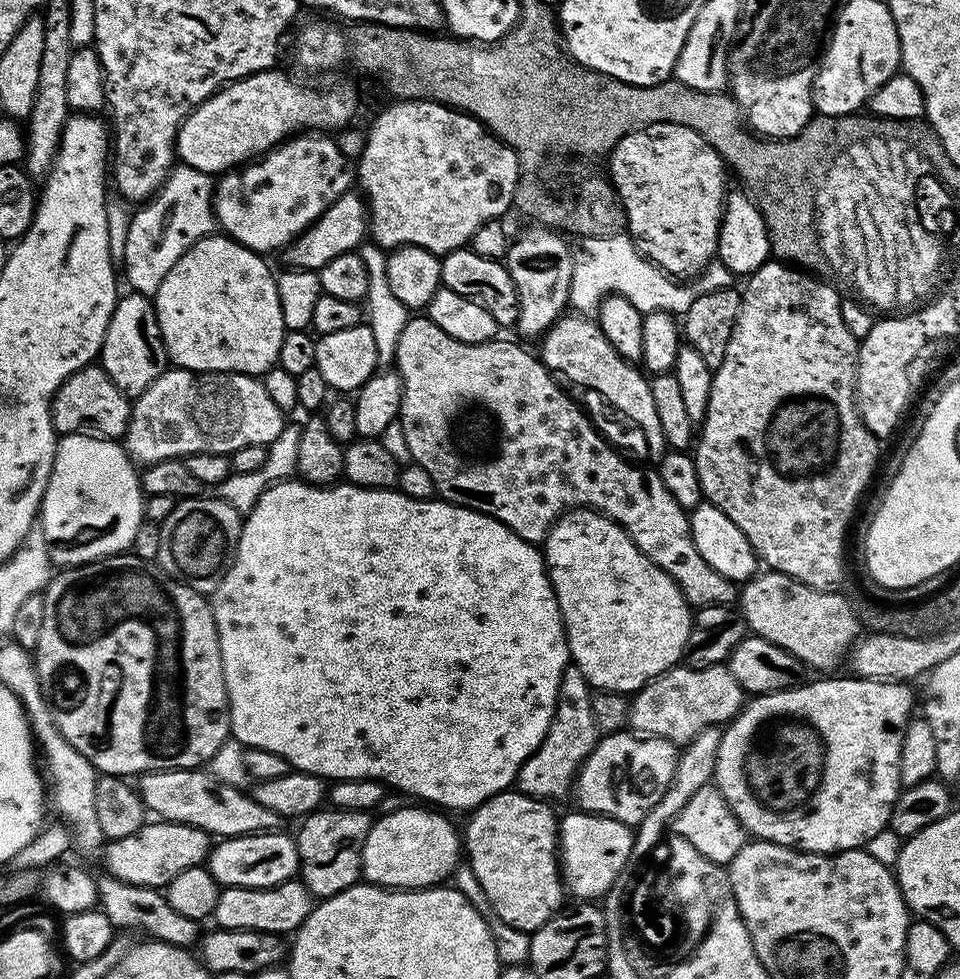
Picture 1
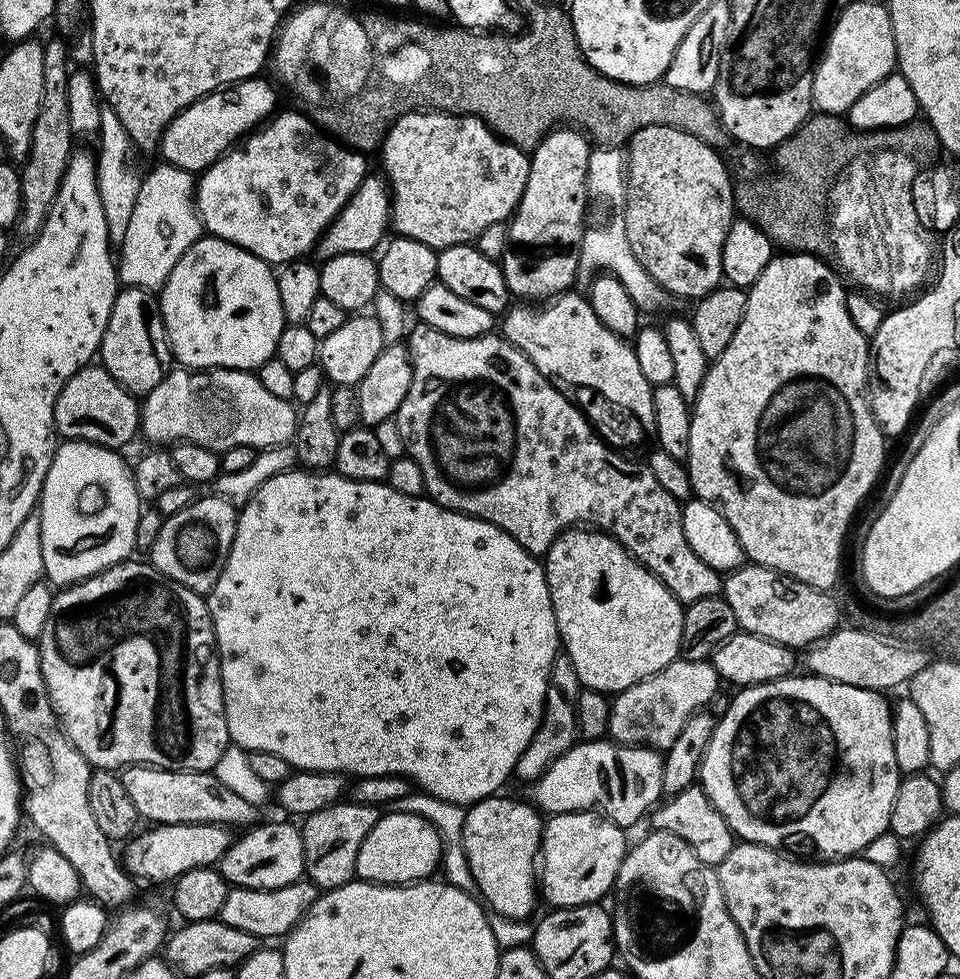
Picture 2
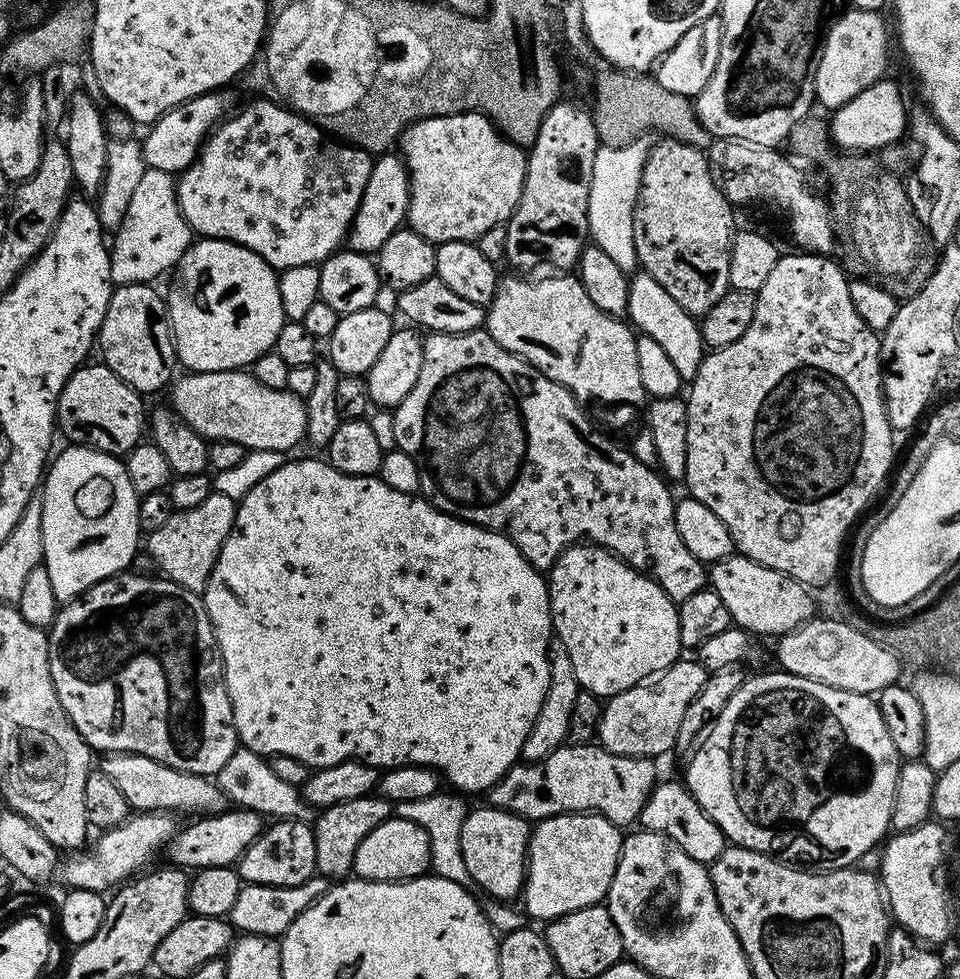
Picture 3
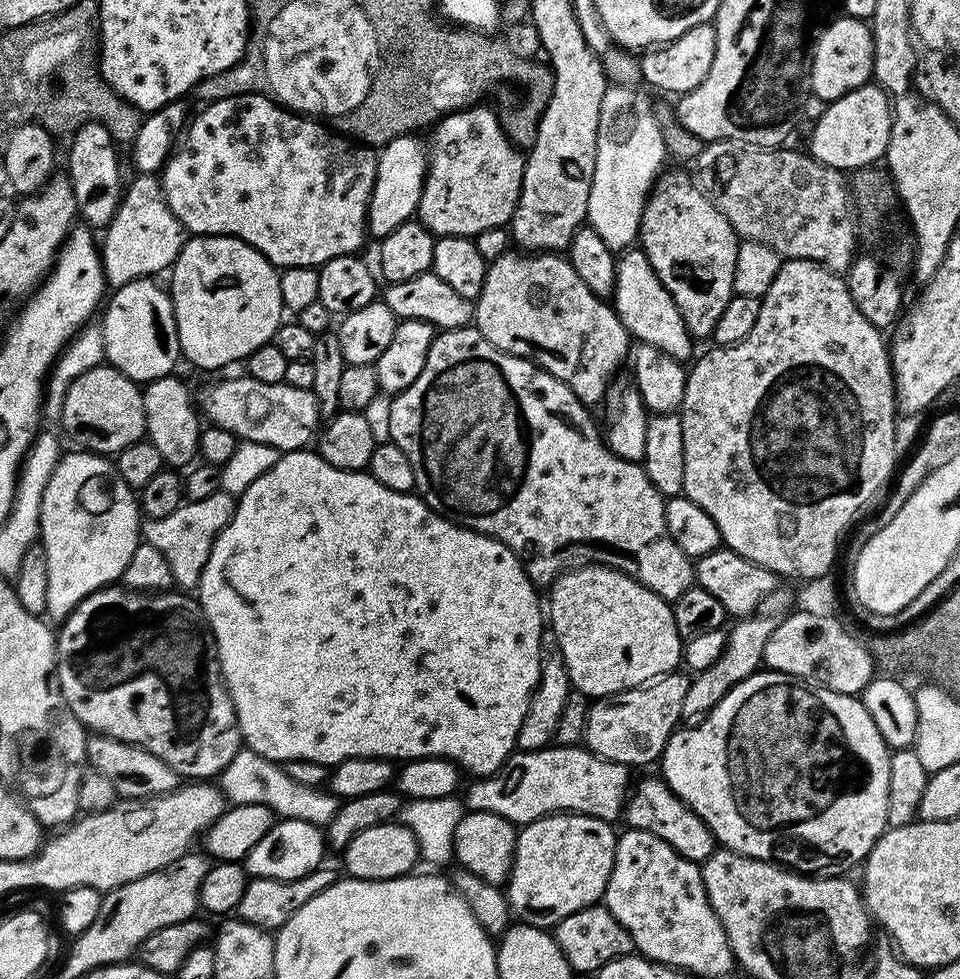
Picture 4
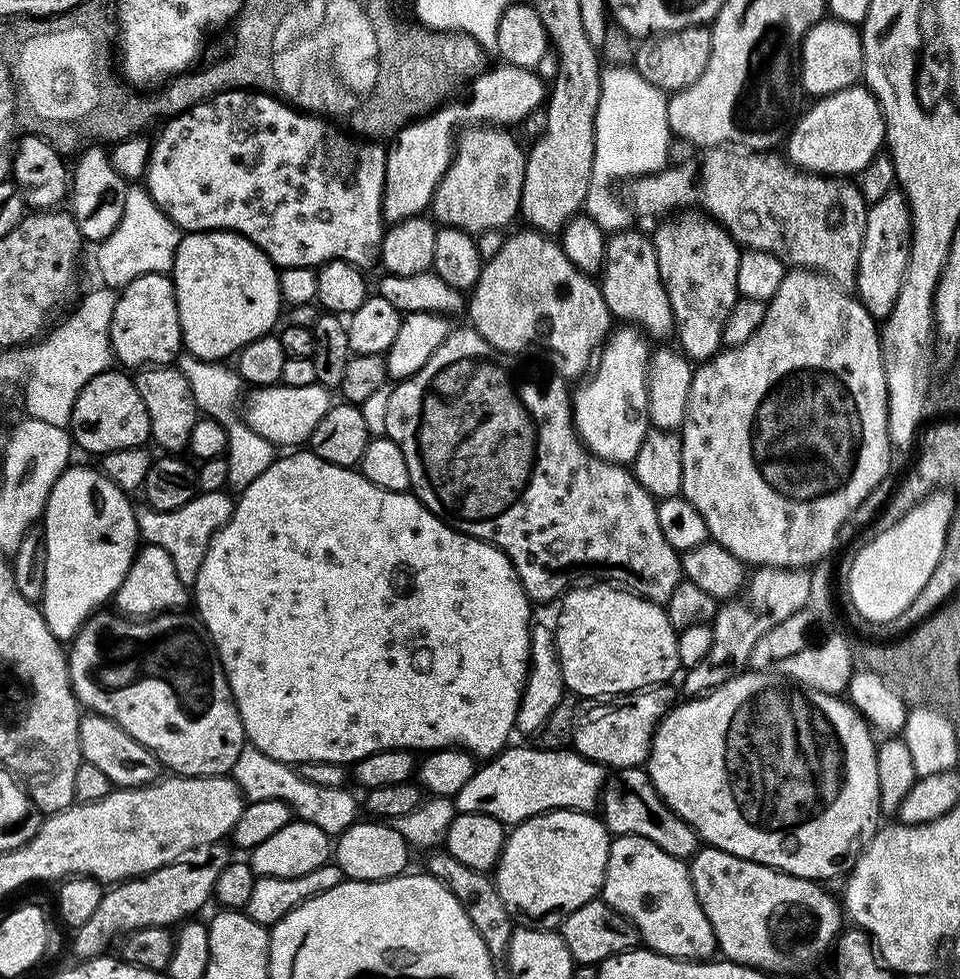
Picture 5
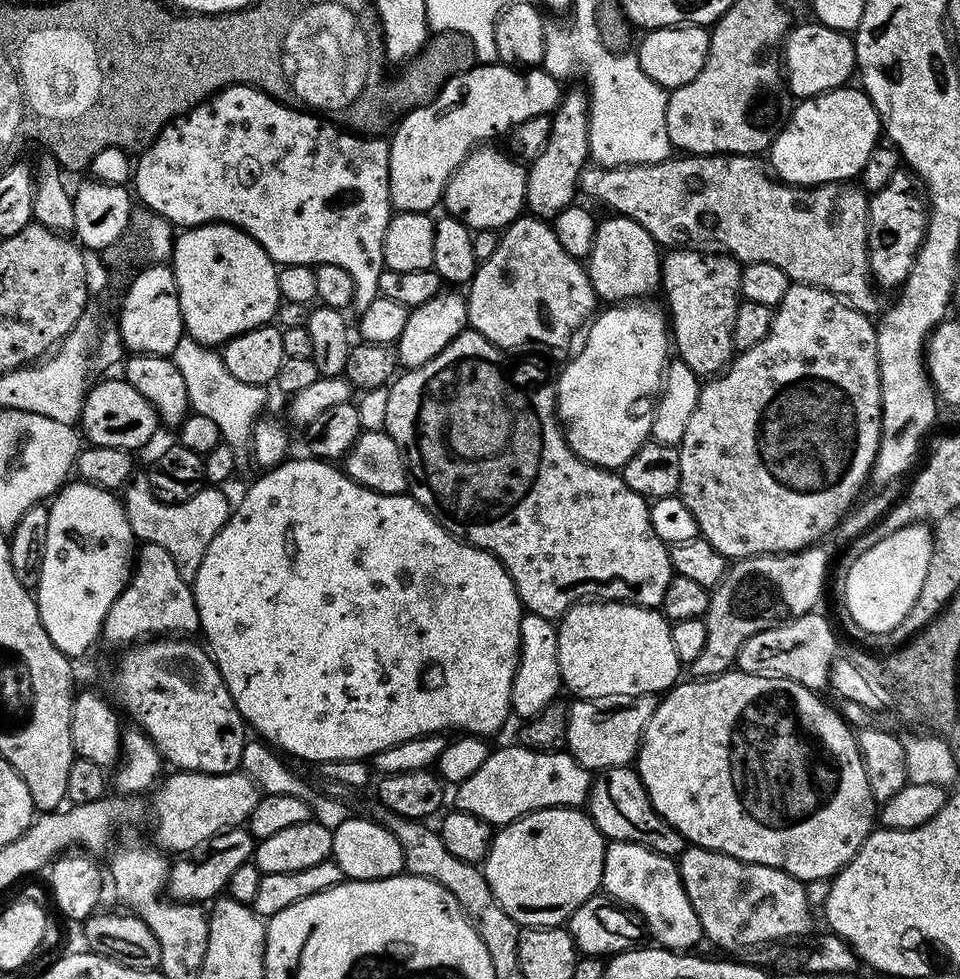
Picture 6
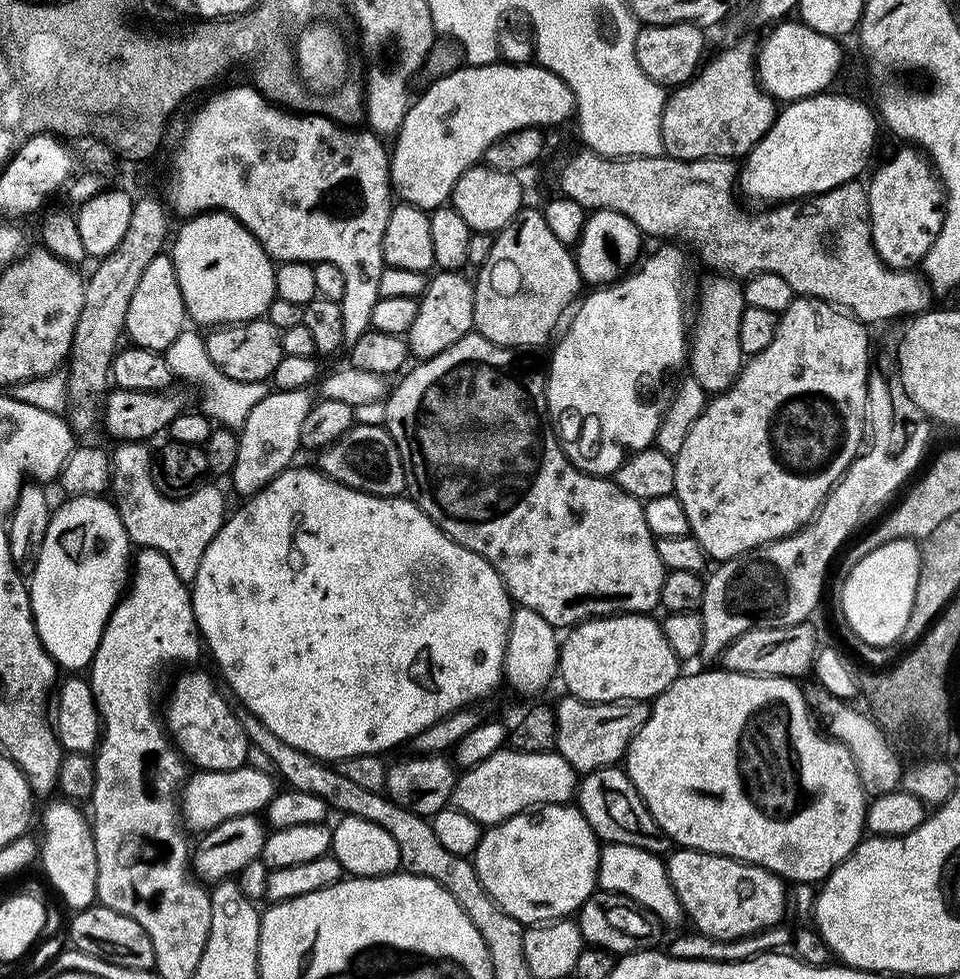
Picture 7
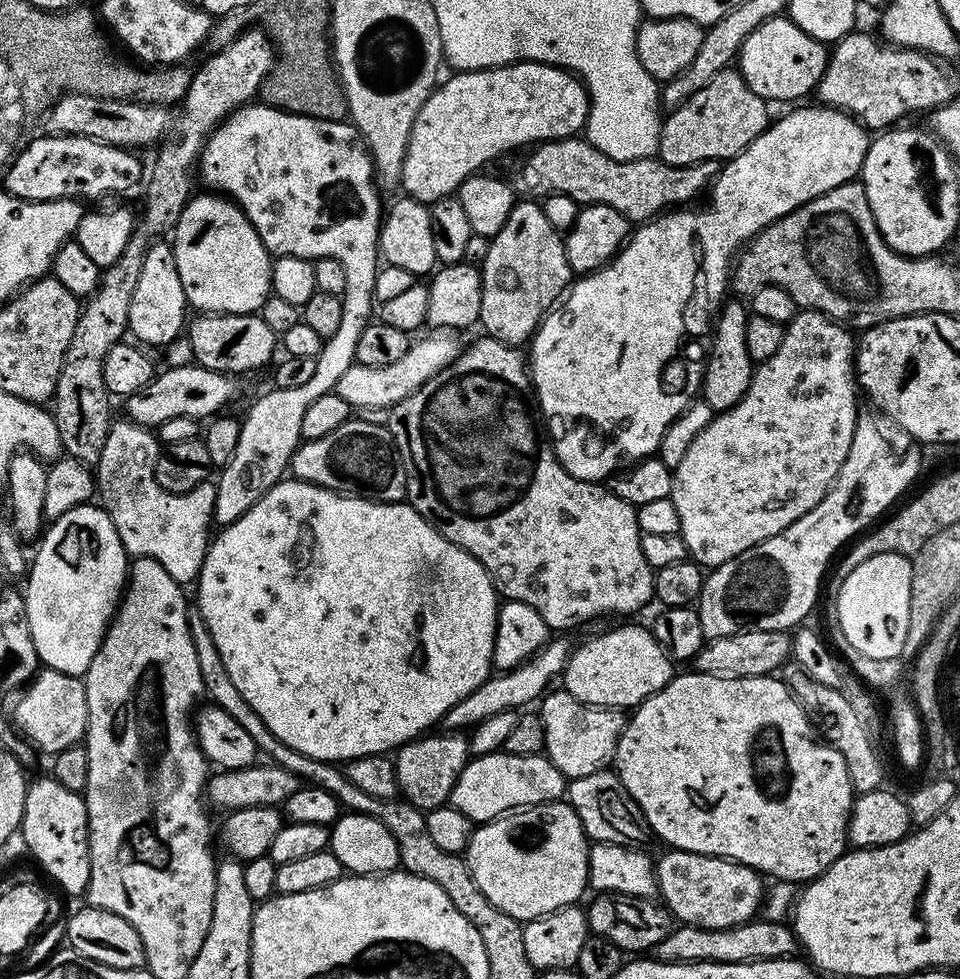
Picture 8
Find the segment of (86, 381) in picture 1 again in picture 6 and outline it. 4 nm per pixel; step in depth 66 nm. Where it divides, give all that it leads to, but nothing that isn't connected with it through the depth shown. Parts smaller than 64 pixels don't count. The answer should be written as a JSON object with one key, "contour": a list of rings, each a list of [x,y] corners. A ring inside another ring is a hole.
{"contour":[[[123,378],[93,383],[87,390],[78,423],[83,439],[89,445],[114,446],[137,450],[152,440],[158,429],[158,417],[154,406],[134,390]]]}

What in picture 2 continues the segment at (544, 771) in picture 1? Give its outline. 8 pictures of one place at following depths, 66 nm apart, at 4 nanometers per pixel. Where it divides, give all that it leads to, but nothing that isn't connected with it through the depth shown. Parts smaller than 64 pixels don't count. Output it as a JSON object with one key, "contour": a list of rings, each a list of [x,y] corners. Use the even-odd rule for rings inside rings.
{"contour":[[[563,654],[557,655],[552,667],[552,678],[548,682],[548,697],[544,703],[540,725],[530,746],[522,750],[522,758],[518,758],[516,763],[514,776],[517,781],[520,779],[524,780],[523,782],[531,782],[538,779],[559,756],[566,754],[566,750],[570,750],[573,744],[577,743],[576,711],[581,691],[582,685],[570,658]]]}

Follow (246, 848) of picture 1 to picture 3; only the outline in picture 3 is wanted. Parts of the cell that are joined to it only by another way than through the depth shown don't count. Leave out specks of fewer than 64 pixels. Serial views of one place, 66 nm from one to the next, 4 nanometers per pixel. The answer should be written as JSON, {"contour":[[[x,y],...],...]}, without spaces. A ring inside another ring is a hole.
{"contour":[[[277,819],[240,855],[238,871],[244,884],[298,886],[317,875],[312,824],[303,820]]]}

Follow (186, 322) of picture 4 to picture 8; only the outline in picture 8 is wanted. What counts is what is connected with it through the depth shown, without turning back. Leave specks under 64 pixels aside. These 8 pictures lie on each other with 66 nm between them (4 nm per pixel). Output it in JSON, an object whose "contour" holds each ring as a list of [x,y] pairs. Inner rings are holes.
{"contour":[[[223,194],[193,195],[188,205],[182,210],[174,229],[172,253],[178,266],[178,278],[182,278],[182,290],[185,301],[192,304],[200,314],[225,312],[226,314],[259,313],[272,291],[273,257],[266,250],[258,230],[254,230],[246,214],[229,197]]]}

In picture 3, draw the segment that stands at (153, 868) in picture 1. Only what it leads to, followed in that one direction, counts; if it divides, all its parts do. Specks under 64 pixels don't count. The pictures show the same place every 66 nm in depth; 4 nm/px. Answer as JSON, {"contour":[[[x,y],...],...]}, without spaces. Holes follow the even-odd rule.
{"contour":[[[232,806],[215,814],[204,814],[193,824],[179,829],[176,835],[168,841],[166,853],[173,865],[185,870],[199,870],[214,866],[233,867],[239,861],[240,855],[253,844],[266,827],[266,820],[258,812],[252,812],[244,807]]]}

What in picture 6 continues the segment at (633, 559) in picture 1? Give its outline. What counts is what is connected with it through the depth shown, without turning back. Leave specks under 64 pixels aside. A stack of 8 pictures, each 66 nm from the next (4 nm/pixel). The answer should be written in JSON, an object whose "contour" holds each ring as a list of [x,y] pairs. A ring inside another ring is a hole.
{"contour":[[[619,600],[576,604],[558,621],[558,666],[563,687],[582,700],[665,693],[681,679],[682,671],[678,654],[674,654],[671,633],[672,624],[664,619],[663,611],[655,608],[621,604]]]}

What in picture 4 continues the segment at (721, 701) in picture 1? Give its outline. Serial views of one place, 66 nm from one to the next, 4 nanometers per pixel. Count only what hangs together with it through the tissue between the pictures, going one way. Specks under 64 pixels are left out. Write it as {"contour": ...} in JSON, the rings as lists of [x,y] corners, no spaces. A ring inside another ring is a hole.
{"contour":[[[683,671],[667,672],[650,678],[630,690],[616,692],[613,696],[593,703],[586,714],[583,747],[600,756],[603,760],[627,764],[629,769],[636,770],[639,764],[655,765],[659,761],[664,746],[682,720],[682,701],[686,698],[689,677]]]}

